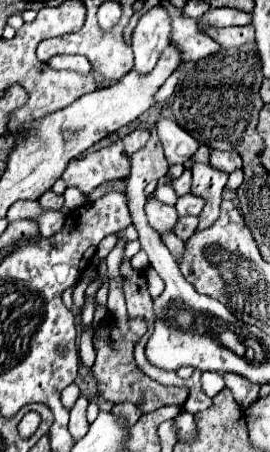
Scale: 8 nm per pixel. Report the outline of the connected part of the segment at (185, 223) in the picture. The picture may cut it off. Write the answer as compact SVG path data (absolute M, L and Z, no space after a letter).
M186 215L186 217L182 217L182 219L178 221L178 225L176 225L176 235L178 235L178 237L182 237L184 241L188 241L188 239L192 237L192 233L194 233L196 225L198 225L198 217Z

